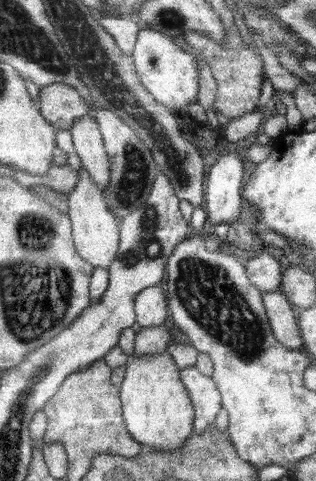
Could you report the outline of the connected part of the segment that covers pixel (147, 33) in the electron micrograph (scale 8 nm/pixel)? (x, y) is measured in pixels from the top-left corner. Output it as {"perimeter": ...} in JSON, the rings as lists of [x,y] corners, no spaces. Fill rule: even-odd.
{"perimeter":[[[144,27],[140,33],[134,54],[144,84],[160,104],[171,109],[186,109],[198,94],[198,68],[192,54],[176,44],[170,35]]]}

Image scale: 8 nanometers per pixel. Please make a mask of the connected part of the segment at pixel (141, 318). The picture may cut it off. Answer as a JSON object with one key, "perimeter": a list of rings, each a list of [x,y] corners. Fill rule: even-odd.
{"perimeter":[[[160,285],[145,288],[136,301],[138,322],[143,327],[159,327],[170,316],[170,298]]]}

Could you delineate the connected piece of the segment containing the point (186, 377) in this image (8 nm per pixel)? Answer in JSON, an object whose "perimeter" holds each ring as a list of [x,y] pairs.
{"perimeter":[[[195,366],[182,370],[182,374],[183,382],[191,391],[194,404],[194,432],[202,434],[204,430],[215,424],[216,416],[222,409],[221,394],[214,380],[201,374]]]}

